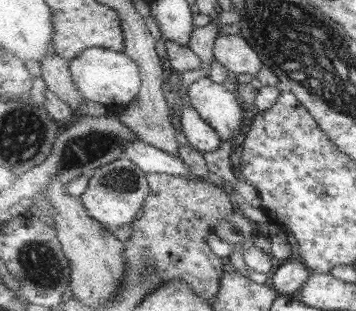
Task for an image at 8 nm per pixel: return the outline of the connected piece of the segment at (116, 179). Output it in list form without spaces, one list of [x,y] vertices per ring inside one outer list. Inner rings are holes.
[[[126,155],[119,157],[99,167],[91,175],[89,189],[82,196],[83,206],[87,207],[91,218],[101,222],[111,232],[127,224],[131,225],[137,220],[137,213],[139,215],[147,197],[151,195],[151,187],[146,175],[147,173]]]

